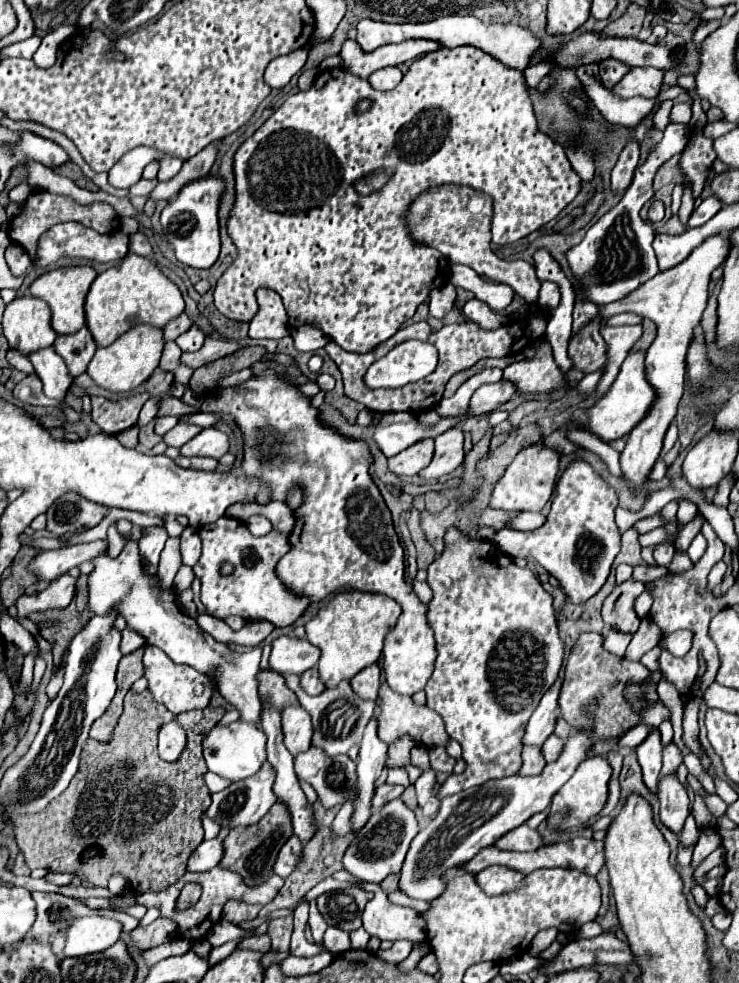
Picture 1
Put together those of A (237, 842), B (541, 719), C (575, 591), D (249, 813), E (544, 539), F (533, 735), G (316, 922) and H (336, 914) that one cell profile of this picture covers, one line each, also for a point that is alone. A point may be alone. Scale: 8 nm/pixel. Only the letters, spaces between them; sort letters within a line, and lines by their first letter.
A
B F
C E
D
G
H

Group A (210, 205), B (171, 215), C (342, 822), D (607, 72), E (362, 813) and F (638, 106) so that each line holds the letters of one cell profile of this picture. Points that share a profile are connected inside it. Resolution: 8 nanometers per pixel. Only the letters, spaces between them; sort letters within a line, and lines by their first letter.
A B
C
D
E
F

